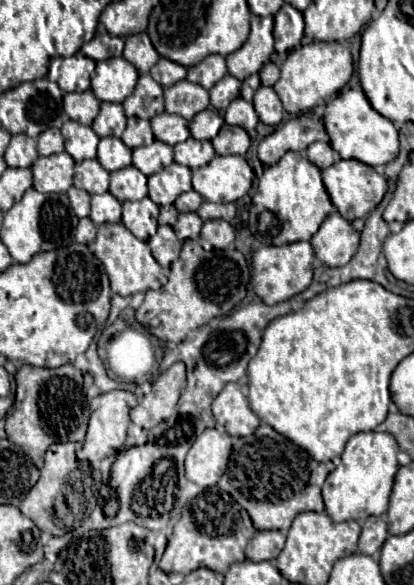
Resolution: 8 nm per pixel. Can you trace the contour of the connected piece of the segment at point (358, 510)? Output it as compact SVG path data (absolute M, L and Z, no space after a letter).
M358 432L354 434L344 452L342 464L328 474L322 486L322 498L326 512L332 520L364 520L368 516L380 516L388 510L388 498L398 472L398 444L388 432Z

